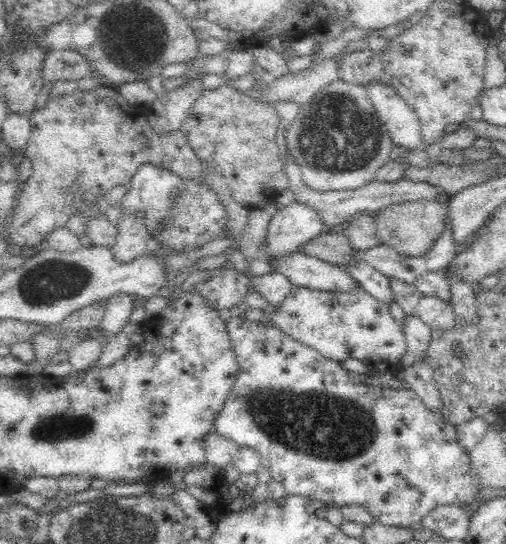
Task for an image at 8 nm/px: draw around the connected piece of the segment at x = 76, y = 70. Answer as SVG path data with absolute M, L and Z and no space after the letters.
M50 51L41 63L40 77L43 83L78 80L88 76L91 65L74 51Z

